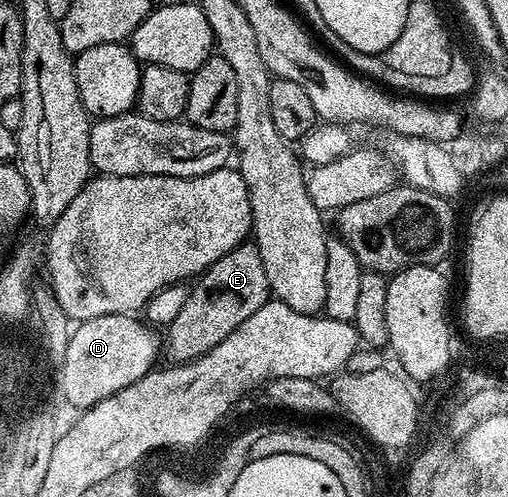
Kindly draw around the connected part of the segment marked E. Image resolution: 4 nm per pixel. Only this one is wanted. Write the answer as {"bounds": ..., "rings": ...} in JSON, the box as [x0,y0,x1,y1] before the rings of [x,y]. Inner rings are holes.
{"bounds":[165,243,272,363],"rings":[[[254,243],[238,245],[233,251],[221,255],[187,289],[187,298],[181,311],[165,329],[165,357],[171,363],[192,361],[217,347],[221,339],[233,335],[253,311],[257,311],[272,296],[265,267],[261,263],[259,248]]]}

